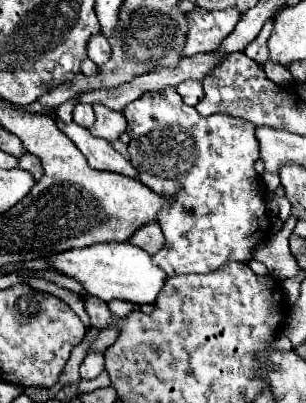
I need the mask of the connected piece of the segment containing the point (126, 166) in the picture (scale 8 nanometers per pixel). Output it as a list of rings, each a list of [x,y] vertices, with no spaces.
[[[58,122],[58,128],[76,144],[76,148],[86,156],[88,166],[94,170],[106,170],[106,172],[118,172],[130,178],[138,178],[136,168],[120,156],[106,140],[90,136],[90,132],[78,124],[62,124]]]

